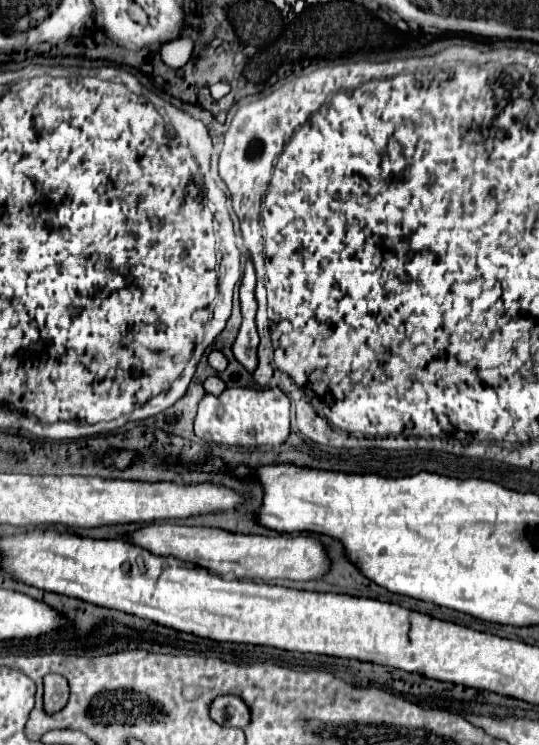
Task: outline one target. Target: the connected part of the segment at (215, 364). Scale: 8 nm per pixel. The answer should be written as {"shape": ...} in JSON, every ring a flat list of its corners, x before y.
{"shape":[[211,350,211,352,209,352,209,364,211,364,211,368,215,368,217,372,223,372,223,370,227,368,227,358,225,358,225,354,223,354,221,350]]}

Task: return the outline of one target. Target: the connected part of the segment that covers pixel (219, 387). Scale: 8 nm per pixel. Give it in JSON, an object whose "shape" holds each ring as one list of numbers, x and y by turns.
{"shape":[[209,376,203,386,205,386,205,392,209,394,221,394,225,390,225,382,219,376]]}

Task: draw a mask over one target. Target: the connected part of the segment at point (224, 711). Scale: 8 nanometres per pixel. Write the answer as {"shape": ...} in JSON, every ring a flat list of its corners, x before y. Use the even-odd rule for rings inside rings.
{"shape":[[219,696,211,704,211,718,221,726,245,728,251,722,251,710,239,696]]}

